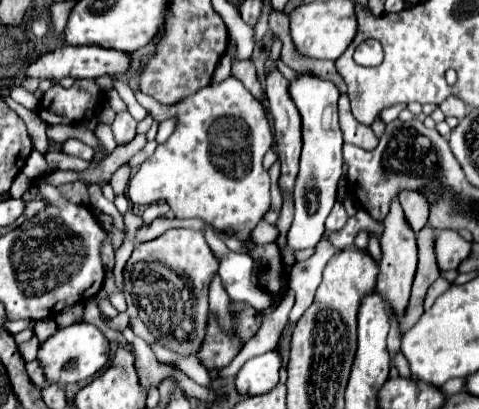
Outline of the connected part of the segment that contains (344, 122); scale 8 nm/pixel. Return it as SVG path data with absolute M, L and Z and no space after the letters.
M341 94L341 98L339 98L339 126L343 132L345 144L353 144L363 150L373 150L379 144L379 138L373 134L373 130L355 120L347 94Z

